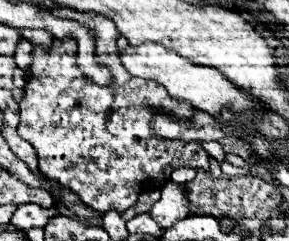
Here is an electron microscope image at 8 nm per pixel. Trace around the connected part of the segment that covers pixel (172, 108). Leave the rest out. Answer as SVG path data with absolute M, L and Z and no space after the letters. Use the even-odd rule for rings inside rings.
M72 35L62 40L54 38L48 49L40 46L33 48L32 56L34 53L39 55L33 57L30 72L26 72L24 98L20 102L18 134L34 146L38 154L40 172L44 176L58 180L60 186L78 194L78 198L86 206L106 214L110 210L124 212L132 208L138 200L138 194L144 190L156 190L156 188L160 190L164 184L158 184L158 182L164 182L164 180L170 182L170 174L178 166L208 170L210 156L198 142L164 140L152 134L152 128L150 128L155 114L166 113L188 120L194 116L194 106L188 106L188 102L178 102L158 82L134 78L128 72L124 72L122 66L117 66L121 64L118 54L102 54L102 56L97 54L97 63L112 69L112 84L98 86L90 78L84 78L80 70L76 68L78 67L76 52L77 42ZM144 144L146 144L146 154L138 154Z

